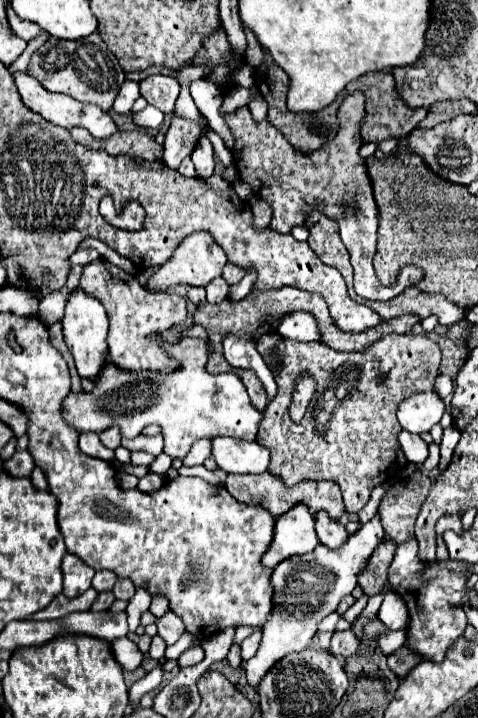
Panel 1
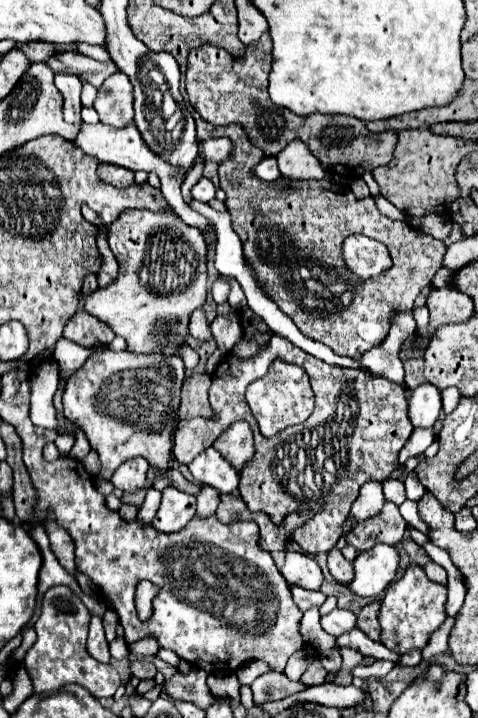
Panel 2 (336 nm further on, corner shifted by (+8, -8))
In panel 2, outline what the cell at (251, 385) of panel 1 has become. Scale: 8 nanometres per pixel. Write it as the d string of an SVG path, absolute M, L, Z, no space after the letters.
M236 422L214 442L214 448L230 462L230 466L240 474L240 470L252 460L254 456L254 442L252 430L244 422Z

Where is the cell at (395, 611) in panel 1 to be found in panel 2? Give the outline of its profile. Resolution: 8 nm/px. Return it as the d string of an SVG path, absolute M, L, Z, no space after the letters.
M332 610L330 614L322 616L320 618L320 624L322 628L332 634L332 636L340 636L344 632L350 632L354 626L356 626L356 616L350 612L350 610Z

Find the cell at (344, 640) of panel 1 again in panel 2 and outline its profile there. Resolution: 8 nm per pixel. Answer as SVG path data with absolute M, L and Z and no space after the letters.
M316 660L316 662L312 662L308 666L308 670L302 674L300 682L304 686L320 686L320 684L324 684L324 668L322 668L320 660Z

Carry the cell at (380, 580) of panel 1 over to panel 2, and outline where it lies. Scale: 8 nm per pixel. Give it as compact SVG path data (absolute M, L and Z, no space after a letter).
M372 602L368 606L364 606L358 614L358 628L372 640L380 642L380 624L378 624L378 610L380 610L380 602Z

